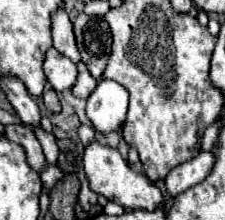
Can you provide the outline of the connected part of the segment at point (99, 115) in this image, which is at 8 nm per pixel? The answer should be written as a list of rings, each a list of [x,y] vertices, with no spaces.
[[[98,80],[94,92],[88,96],[86,114],[98,132],[118,130],[126,120],[130,92],[116,80]]]

